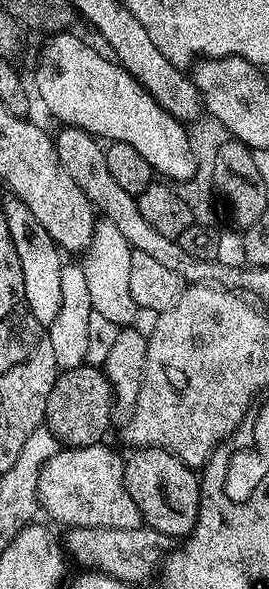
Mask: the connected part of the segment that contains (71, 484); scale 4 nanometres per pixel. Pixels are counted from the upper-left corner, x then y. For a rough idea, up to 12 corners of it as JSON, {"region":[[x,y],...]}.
{"region":[[106,443],[63,448],[37,500],[66,527],[143,524],[125,461]]}

